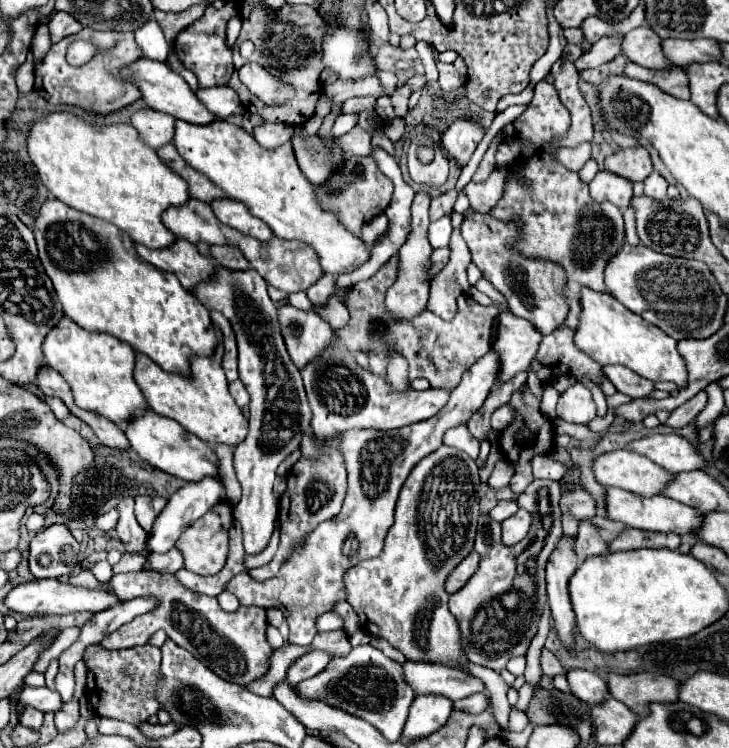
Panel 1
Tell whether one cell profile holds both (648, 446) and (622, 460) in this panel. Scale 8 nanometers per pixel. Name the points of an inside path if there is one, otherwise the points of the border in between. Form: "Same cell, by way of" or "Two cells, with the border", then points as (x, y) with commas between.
Two cells, with the border (626, 449), (636, 452), (641, 456), (646, 456), (649, 460), (661, 465), (661, 468), (664, 468), (667, 472), (672, 472), (674, 475)

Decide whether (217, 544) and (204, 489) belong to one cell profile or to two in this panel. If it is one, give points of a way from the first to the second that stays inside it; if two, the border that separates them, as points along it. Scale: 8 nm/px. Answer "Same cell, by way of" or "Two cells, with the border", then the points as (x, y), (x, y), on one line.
Two cells, with the border (176, 547), (179, 536), (195, 520), (204, 516), (214, 505), (220, 504), (222, 501), (228, 503)

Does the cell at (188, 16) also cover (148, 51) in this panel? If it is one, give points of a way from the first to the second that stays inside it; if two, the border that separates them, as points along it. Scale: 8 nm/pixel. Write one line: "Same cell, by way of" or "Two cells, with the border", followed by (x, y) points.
Two cells, with the border (153, 18), (162, 26), (165, 38), (169, 41), (169, 44), (172, 45)

